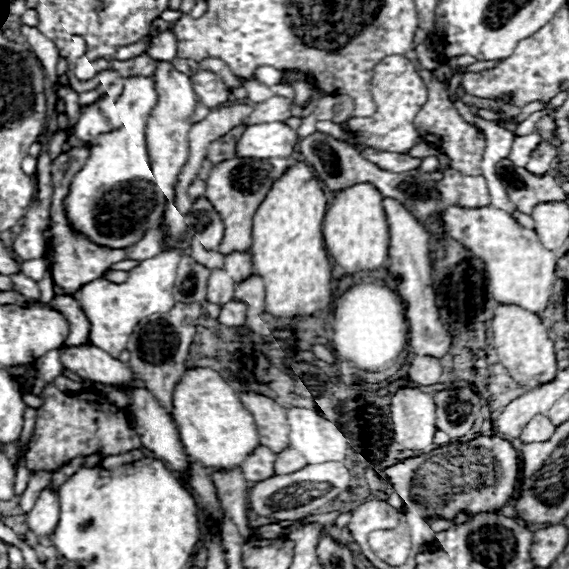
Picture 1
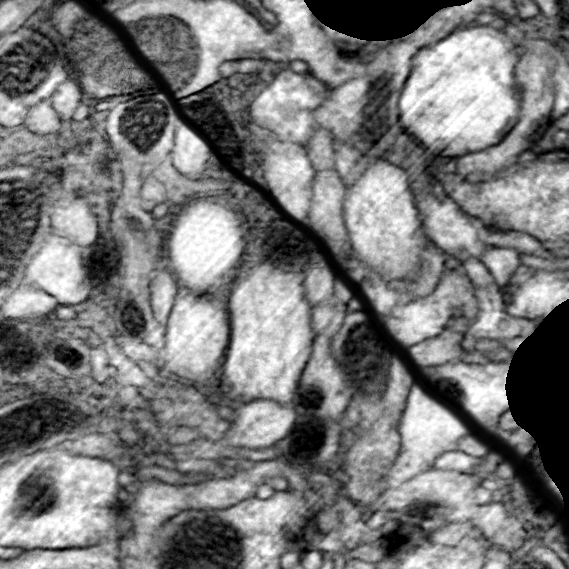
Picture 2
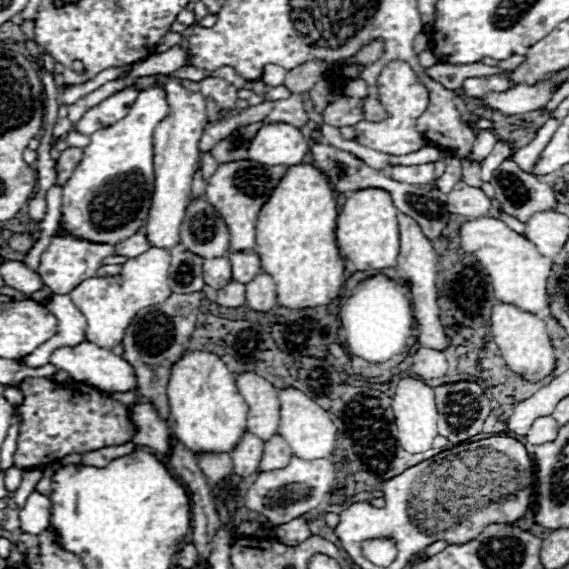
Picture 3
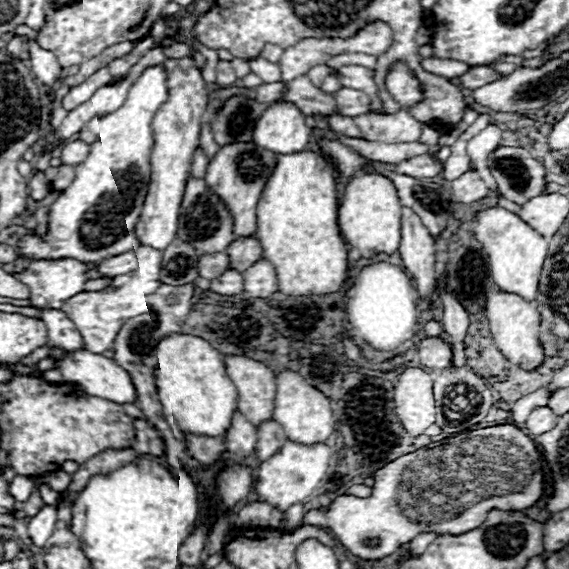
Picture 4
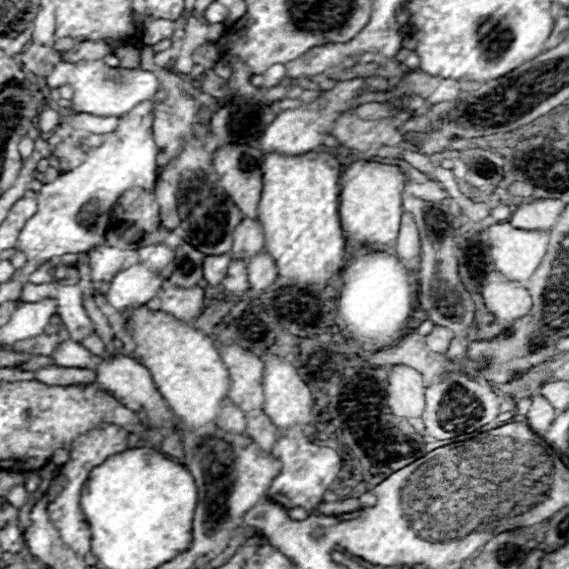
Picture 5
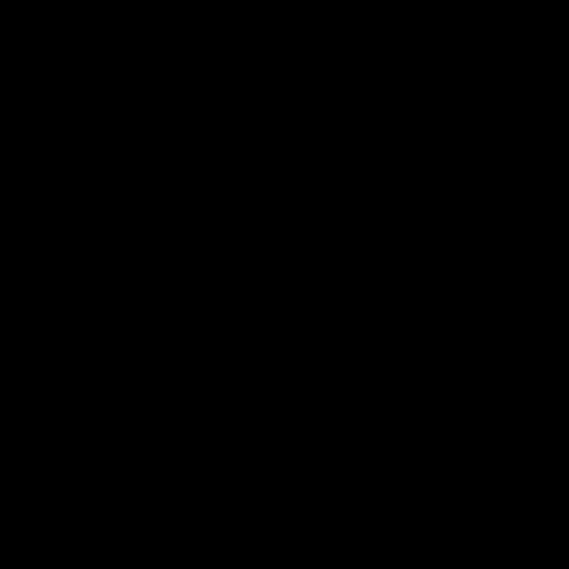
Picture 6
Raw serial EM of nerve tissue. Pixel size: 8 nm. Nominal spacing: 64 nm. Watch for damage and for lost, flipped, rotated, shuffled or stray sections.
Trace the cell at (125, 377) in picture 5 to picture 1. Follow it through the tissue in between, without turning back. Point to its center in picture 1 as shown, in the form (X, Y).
(89, 362)

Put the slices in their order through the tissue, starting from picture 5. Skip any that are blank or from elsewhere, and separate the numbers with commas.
5, 2, 4, 3, 1

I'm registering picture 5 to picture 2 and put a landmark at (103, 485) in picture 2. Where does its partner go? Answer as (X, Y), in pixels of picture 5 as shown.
(433, 51)

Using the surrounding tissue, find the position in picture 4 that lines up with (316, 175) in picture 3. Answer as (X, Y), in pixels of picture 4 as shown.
(316, 166)

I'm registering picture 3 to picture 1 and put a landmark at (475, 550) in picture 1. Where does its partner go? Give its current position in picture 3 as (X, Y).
(482, 561)

